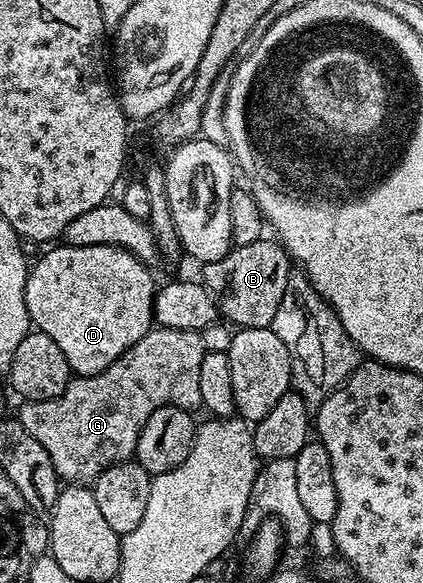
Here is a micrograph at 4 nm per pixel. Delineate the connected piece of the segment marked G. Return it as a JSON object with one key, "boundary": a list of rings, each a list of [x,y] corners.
{"boundary":[[[152,327],[117,362],[92,376],[75,376],[67,383],[67,388],[57,398],[48,400],[29,400],[20,403],[17,418],[21,426],[41,446],[45,446],[49,459],[53,461],[53,470],[57,470],[60,481],[71,486],[90,485],[106,468],[130,460],[135,455],[137,438],[149,422],[149,414],[166,404],[188,410],[198,409],[201,405],[201,358],[203,343],[197,332],[189,330],[169,330]]]}

